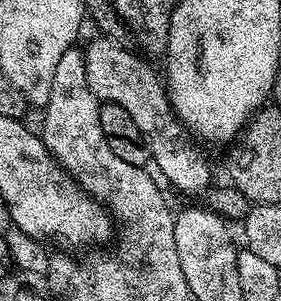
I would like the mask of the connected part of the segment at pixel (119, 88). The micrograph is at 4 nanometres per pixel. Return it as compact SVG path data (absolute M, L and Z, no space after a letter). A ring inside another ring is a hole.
M107 35L97 36L97 41L92 41L88 49L83 50L84 62L86 63L86 77L94 95L99 97L101 102L109 101L118 103L118 107L125 109L131 117L134 118L134 124L138 126L138 131L148 141L148 146L152 152L152 160L158 163L158 167L166 174L169 186L180 193L203 194L205 190L213 184L212 169L208 166L208 161L204 158L205 150L190 136L184 124L176 117L176 112L172 110L172 104L168 98L168 90L165 82L143 61L145 58L139 52L131 53L124 45L119 45L119 40L113 39Z

